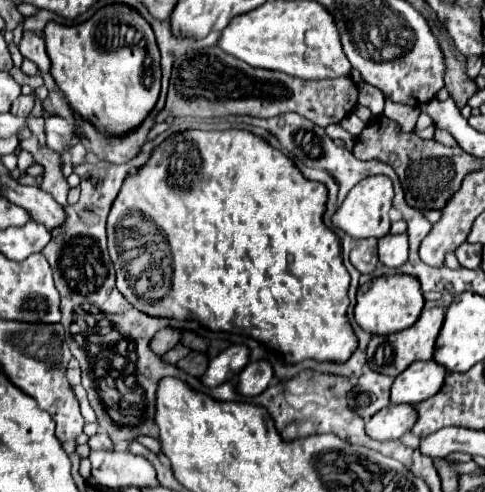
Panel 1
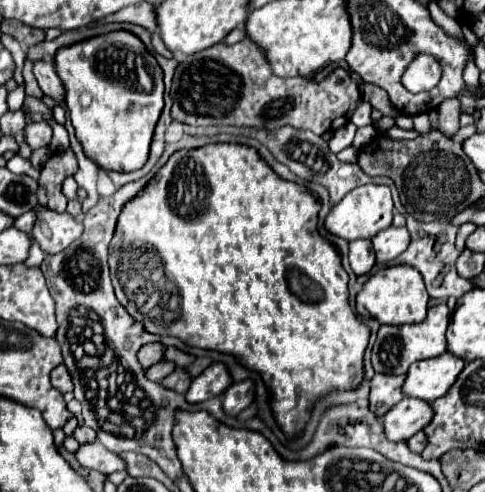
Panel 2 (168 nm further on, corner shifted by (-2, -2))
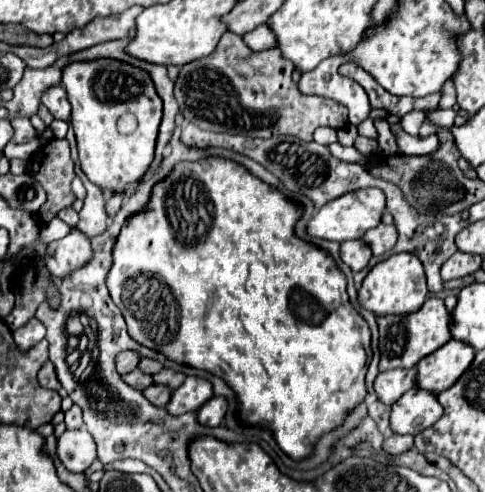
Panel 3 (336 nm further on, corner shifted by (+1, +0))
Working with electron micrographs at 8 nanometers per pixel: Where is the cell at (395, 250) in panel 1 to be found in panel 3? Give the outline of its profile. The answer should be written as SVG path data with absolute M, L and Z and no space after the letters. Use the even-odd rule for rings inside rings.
M380 223L378 227L366 231L364 241L372 249L374 255L384 255L384 253L388 253L396 245L396 241L398 241L398 229L394 225Z

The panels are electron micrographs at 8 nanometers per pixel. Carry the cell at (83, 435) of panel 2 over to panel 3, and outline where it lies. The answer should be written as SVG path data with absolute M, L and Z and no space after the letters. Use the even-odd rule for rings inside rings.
M72 405L72 409L66 411L66 419L64 419L68 429L80 429L84 425L82 421L82 409L78 405Z

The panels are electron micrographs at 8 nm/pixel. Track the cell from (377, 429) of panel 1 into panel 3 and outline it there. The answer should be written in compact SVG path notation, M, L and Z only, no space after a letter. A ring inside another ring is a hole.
M410 389L394 405L390 415L390 429L394 433L418 435L426 427L434 425L442 415L442 405L436 395L426 393L424 389Z

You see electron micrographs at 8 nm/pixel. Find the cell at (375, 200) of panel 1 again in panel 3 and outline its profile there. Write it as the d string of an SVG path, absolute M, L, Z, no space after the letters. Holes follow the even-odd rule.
M370 187L370 189L358 189L358 191L350 191L344 193L342 197L326 203L316 215L314 219L308 223L308 233L312 237L320 237L320 239L330 239L330 241L348 241L348 239L362 239L362 235L380 225L382 213L386 207L386 195L382 189Z

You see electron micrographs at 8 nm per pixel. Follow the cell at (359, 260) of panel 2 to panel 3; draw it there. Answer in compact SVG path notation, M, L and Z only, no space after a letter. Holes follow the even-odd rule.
M354 239L354 241L342 243L340 257L356 273L356 271L362 271L368 265L368 261L372 257L372 251L362 239Z

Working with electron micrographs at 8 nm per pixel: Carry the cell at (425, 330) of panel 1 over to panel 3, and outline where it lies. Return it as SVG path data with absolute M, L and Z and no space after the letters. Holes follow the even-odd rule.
M438 297L426 299L426 303L410 315L386 315L378 317L380 327L380 371L398 369L398 367L414 367L422 357L434 353L442 345L446 345L450 337L450 313L444 307L444 301Z

